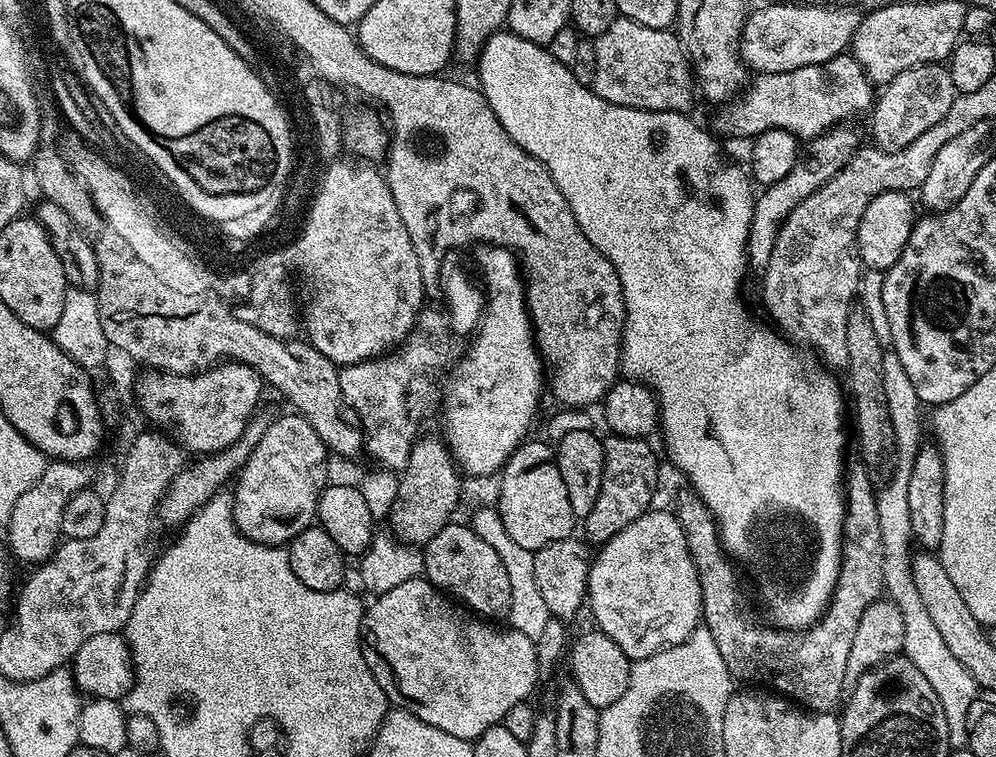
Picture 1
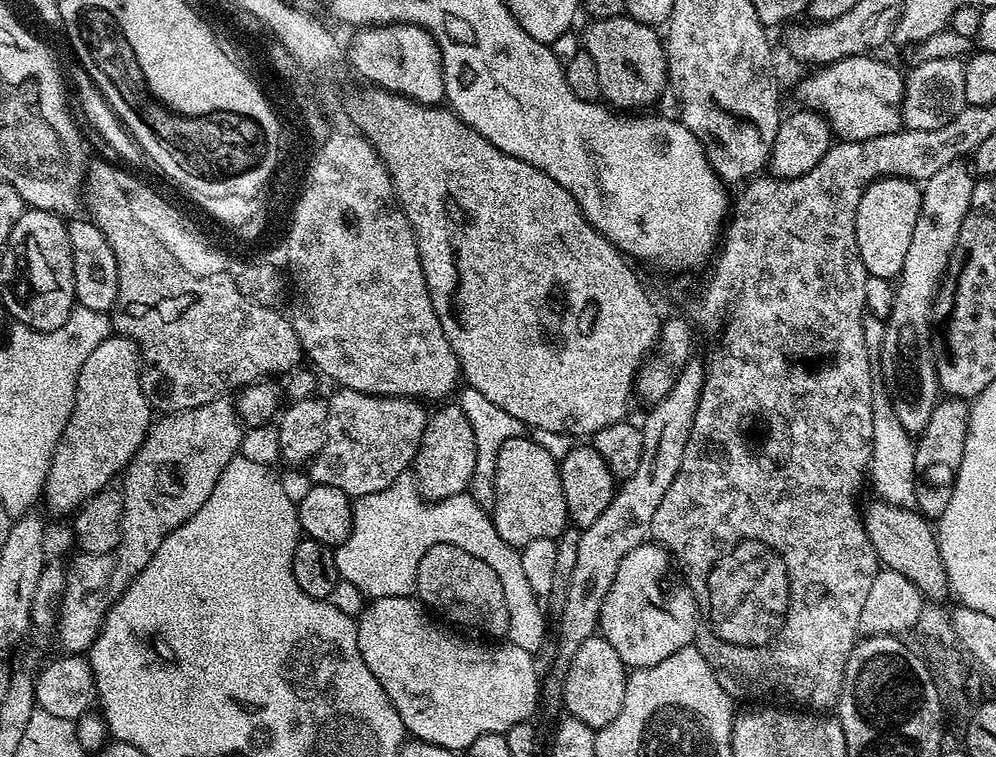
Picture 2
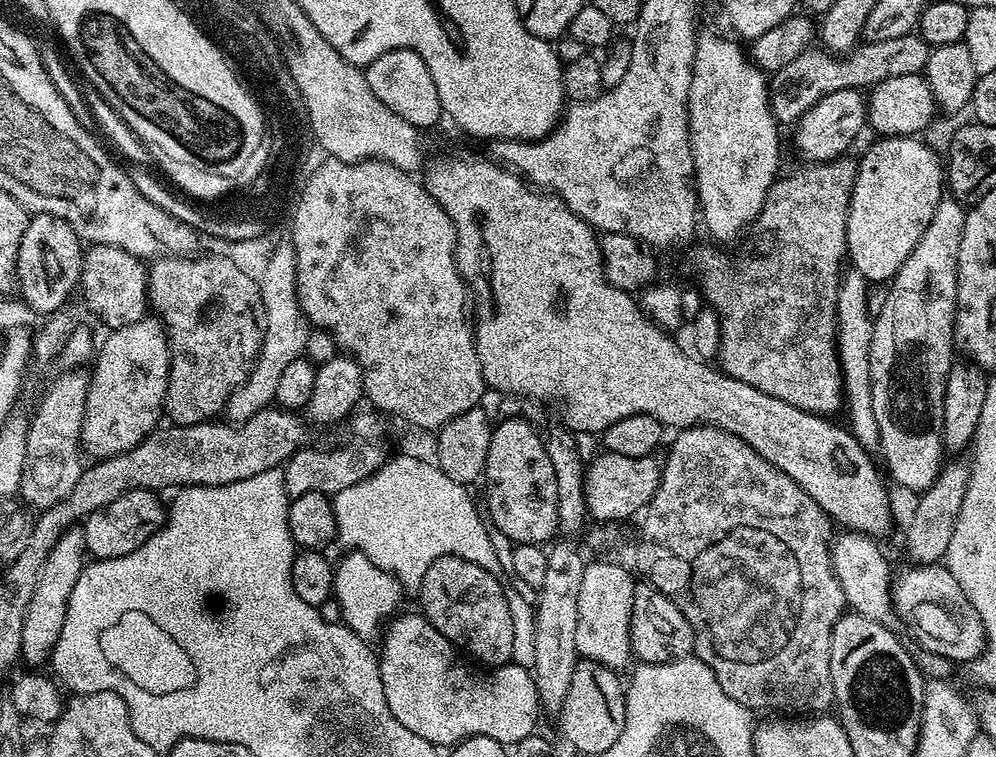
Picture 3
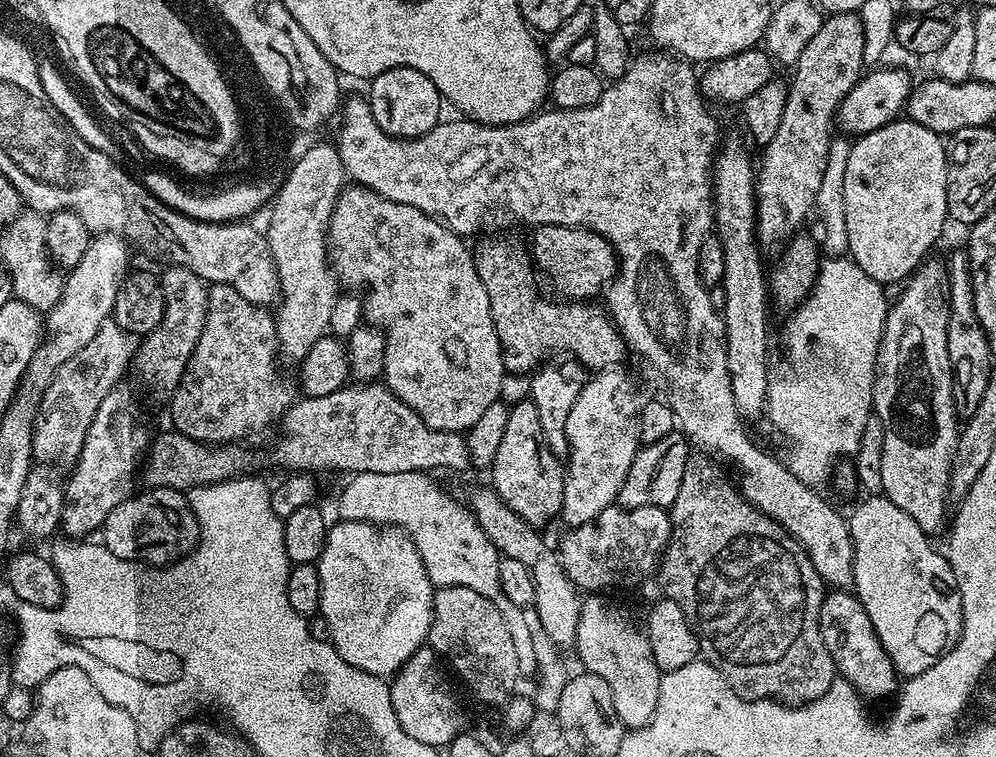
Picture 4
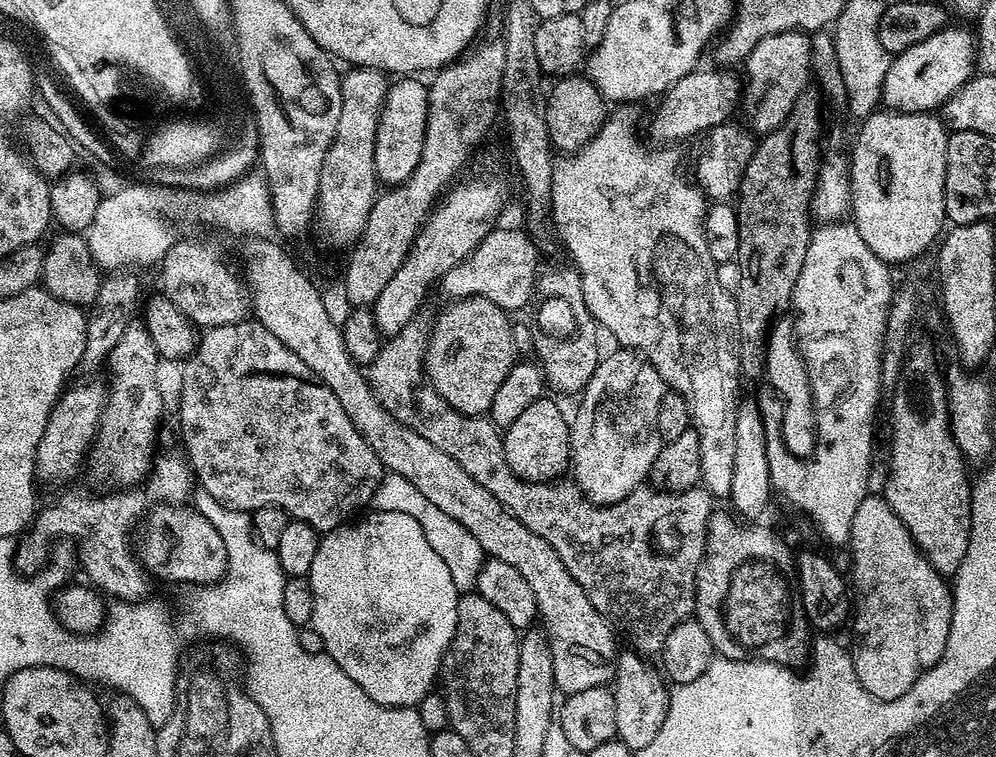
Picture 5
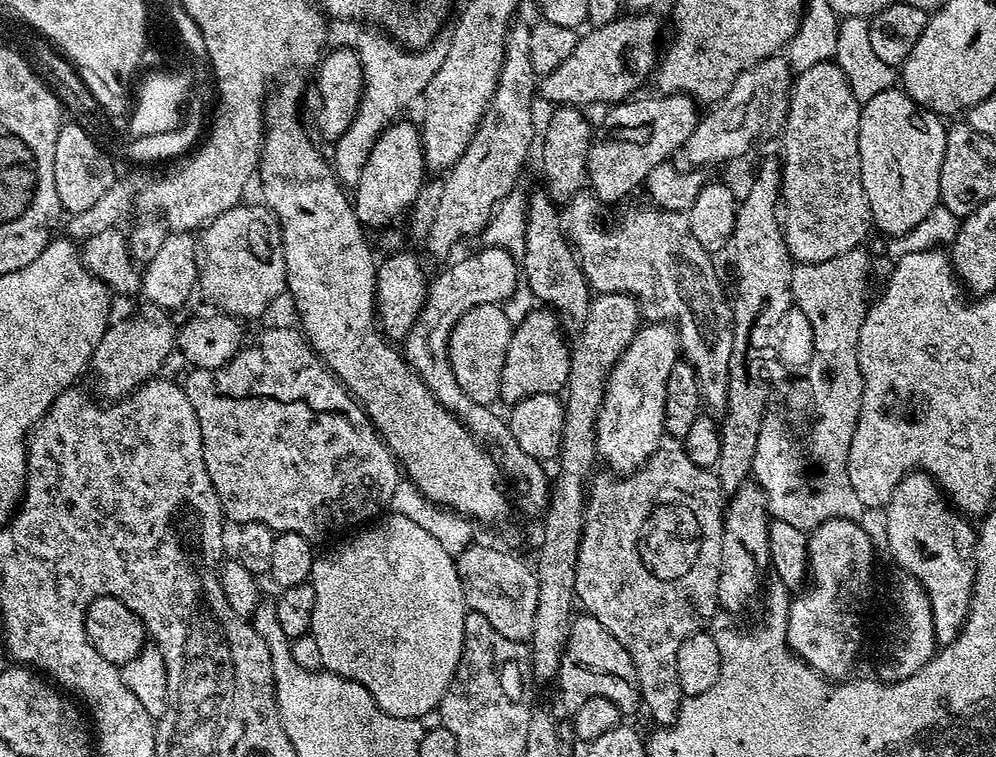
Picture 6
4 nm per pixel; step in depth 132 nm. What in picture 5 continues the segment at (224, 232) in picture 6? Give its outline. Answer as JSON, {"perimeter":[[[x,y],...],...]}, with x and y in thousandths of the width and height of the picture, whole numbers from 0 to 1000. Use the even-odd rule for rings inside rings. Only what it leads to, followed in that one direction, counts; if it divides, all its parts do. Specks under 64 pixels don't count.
{"perimeter":[[[178,316],[159,350],[165,358],[164,390],[169,392],[198,435],[208,436],[224,428],[239,428],[251,412],[251,391],[242,366],[225,345],[225,338],[205,317]]]}

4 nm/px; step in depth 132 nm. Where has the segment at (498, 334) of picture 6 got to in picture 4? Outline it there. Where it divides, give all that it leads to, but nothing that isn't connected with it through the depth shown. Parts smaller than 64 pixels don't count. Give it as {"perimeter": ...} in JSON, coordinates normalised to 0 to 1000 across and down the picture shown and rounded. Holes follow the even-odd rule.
{"perimeter":[[[349,246],[341,255],[337,264],[337,271],[333,279],[333,291],[329,296],[328,304],[329,321],[333,329],[331,333],[331,349],[335,355],[335,363],[339,371],[340,379],[345,383],[363,384],[363,417],[372,432],[385,439],[386,441],[386,489],[384,493],[384,505],[394,517],[412,542],[416,542],[432,563],[441,571],[460,571],[469,572],[471,565],[484,552],[484,546],[492,542],[494,534],[503,527],[502,517],[506,513],[506,497],[508,487],[506,485],[506,464],[502,461],[500,441],[496,431],[494,419],[494,406],[492,394],[488,388],[488,378],[484,378],[484,367],[480,367],[476,333],[473,326],[469,328],[467,318],[458,308],[452,305],[437,285],[428,283],[416,272],[410,272],[404,267],[394,267],[382,259],[372,250],[364,246]]]}

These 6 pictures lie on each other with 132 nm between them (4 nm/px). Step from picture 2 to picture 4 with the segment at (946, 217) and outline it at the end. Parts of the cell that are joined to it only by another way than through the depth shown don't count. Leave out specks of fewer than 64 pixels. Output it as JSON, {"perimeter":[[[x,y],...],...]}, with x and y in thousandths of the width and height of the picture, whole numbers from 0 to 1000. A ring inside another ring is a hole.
{"perimeter":[[[933,342],[920,355],[918,363],[907,376],[908,387],[901,396],[895,398],[892,408],[892,419],[888,427],[888,440],[884,453],[884,465],[880,470],[880,503],[876,511],[876,536],[879,554],[884,554],[888,564],[888,588],[884,592],[884,639],[887,654],[891,655],[894,663],[908,674],[910,679],[926,695],[926,700],[933,705],[939,705],[944,696],[949,696],[948,675],[954,670],[952,658],[952,638],[954,637],[954,613],[958,605],[960,585],[964,577],[965,561],[962,559],[960,538],[958,536],[958,505],[956,503],[956,485],[954,483],[954,468],[950,462],[950,436],[952,435],[952,387],[950,384],[950,354],[947,347]]]}

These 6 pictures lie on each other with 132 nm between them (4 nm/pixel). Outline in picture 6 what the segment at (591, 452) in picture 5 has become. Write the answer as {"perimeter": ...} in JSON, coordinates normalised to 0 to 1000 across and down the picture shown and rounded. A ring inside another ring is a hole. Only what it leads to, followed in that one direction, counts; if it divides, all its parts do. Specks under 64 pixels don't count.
{"perimeter":[[[651,425],[637,441],[633,457],[612,489],[604,536],[598,554],[598,600],[614,626],[639,624],[664,590],[668,580],[669,505],[684,469],[683,448],[671,425]]]}

